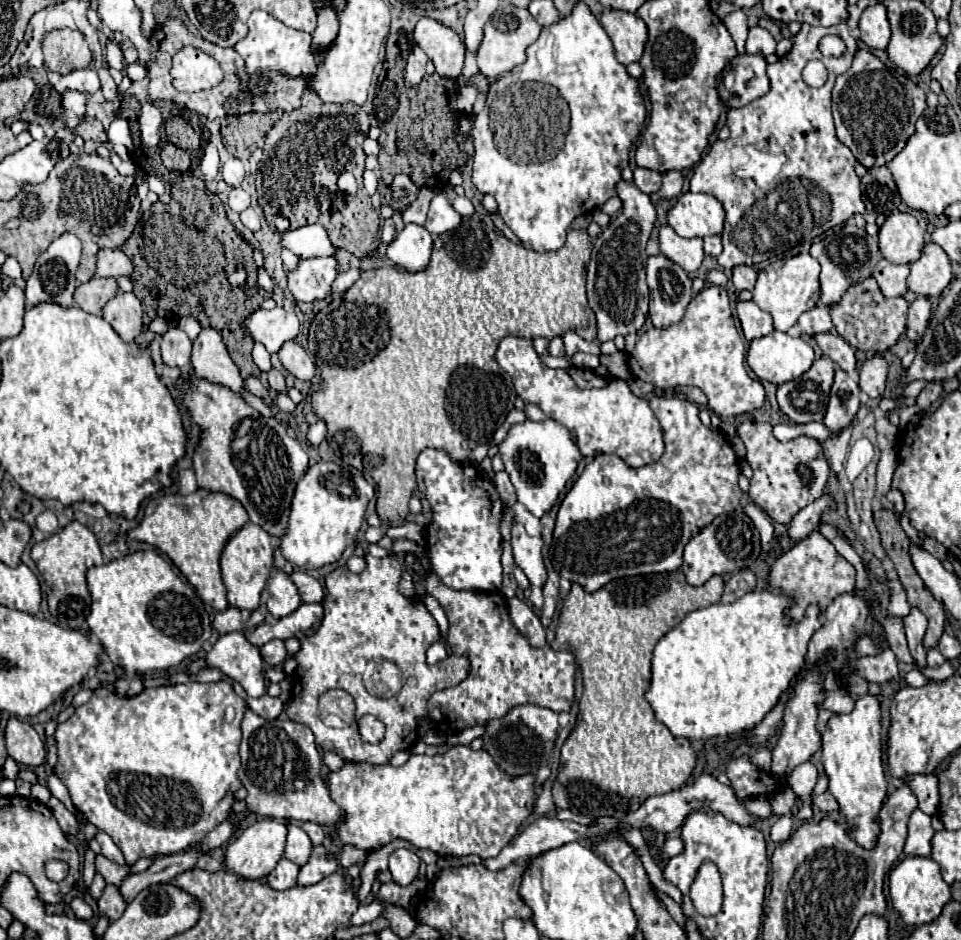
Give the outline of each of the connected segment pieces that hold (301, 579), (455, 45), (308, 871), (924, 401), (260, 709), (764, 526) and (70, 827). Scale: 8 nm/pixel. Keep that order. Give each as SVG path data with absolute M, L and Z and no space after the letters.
M299 570L299 572L291 574L291 580L297 586L303 602L309 604L309 602L321 602L323 600L323 586L321 586L321 582L317 578L313 578L307 572Z
M421 18L413 30L413 40L435 62L441 76L457 78L463 68L465 44L451 28L433 18Z
M313 846L307 864L301 866L301 870L299 870L297 884L299 886L317 884L323 878L327 878L329 874L333 874L335 870L337 870L337 858L333 856L333 852L329 852L323 846Z
M935 380L935 382L929 382L917 396L917 406L927 410L939 396L943 394L943 382L941 380Z
M265 694L257 700L249 700L249 708L263 718L277 718L283 712L283 704L285 704L285 694L281 694L279 698L271 698L269 694Z
M749 503L744 508L744 511L760 533L762 555L759 559L763 560L764 556L770 553L774 538L774 528L767 514L761 508L755 506L754 503Z
M52 796L48 801L47 806L53 812L55 818L57 818L63 832L71 835L77 834L78 822L74 814L67 810L62 802Z

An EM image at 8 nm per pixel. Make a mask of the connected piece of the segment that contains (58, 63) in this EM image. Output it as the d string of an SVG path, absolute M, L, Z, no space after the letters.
M51 30L41 44L45 66L51 72L69 74L91 62L91 50L79 30Z

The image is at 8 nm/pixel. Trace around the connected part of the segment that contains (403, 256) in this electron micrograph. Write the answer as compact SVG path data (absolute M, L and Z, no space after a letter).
M407 224L387 246L387 258L409 272L423 270L431 258L433 238L425 226Z

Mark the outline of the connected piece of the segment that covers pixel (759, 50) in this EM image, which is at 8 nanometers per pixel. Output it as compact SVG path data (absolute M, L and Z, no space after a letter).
M753 26L753 28L749 28L749 36L747 36L747 46L745 48L747 48L749 54L769 56L769 54L775 54L775 40L765 28Z

